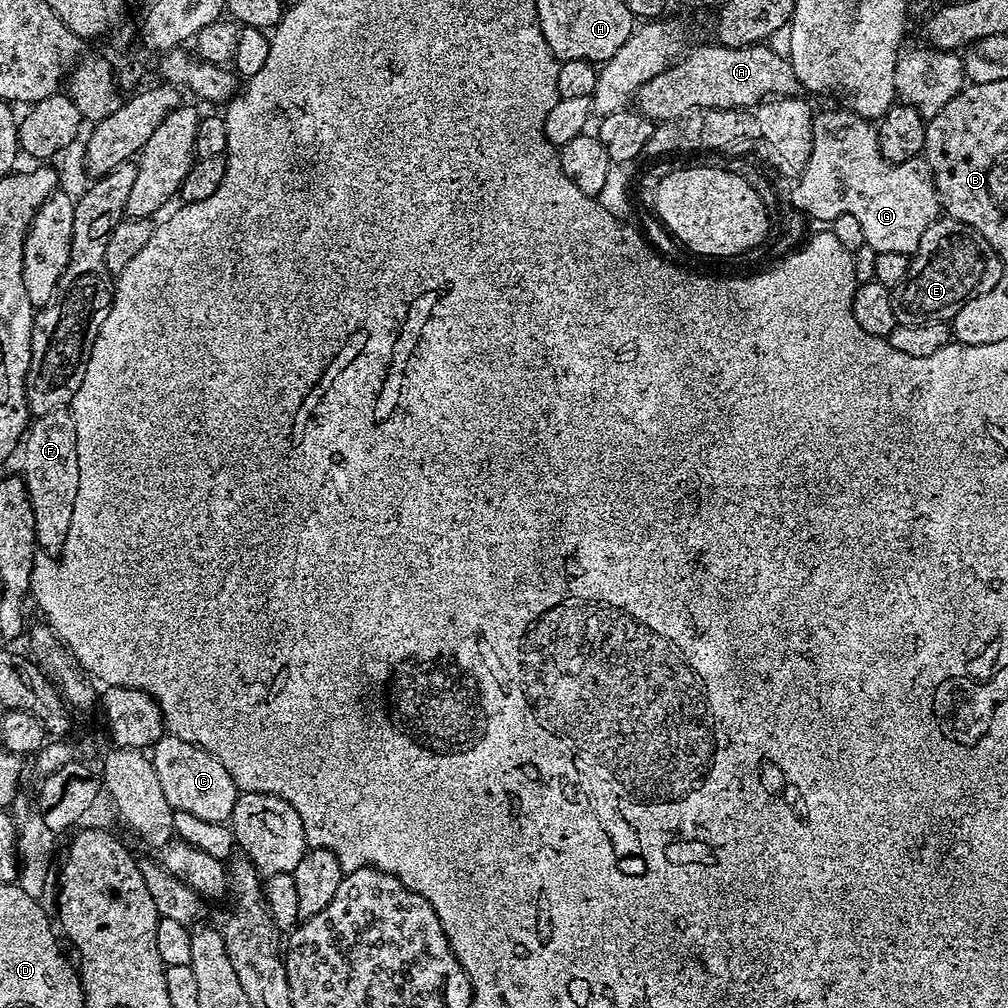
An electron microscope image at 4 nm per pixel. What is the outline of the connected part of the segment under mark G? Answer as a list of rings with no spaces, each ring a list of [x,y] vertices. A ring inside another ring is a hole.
[[[839,106],[813,115],[810,162],[806,162],[797,180],[790,196],[797,210],[824,222],[831,222],[838,214],[854,214],[862,226],[864,243],[876,252],[911,257],[922,242],[922,234],[942,212],[928,161],[917,158],[892,164],[882,158],[877,125]]]

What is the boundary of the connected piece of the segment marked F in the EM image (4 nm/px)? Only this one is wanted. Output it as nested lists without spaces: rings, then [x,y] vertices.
[[[59,408],[58,410],[50,410],[50,414],[42,414],[35,417],[28,425],[28,431],[22,441],[22,452],[24,448],[24,469],[22,475],[24,477],[24,485],[28,488],[30,494],[30,504],[34,510],[34,530],[36,531],[36,542],[41,549],[59,550],[64,547],[66,542],[66,534],[70,534],[70,517],[74,514],[74,498],[78,498],[78,450],[76,449],[76,423],[68,408]]]

